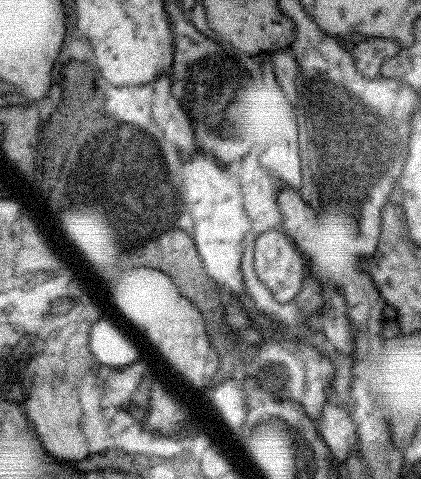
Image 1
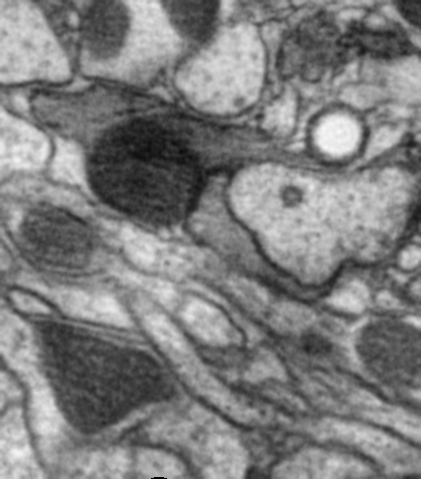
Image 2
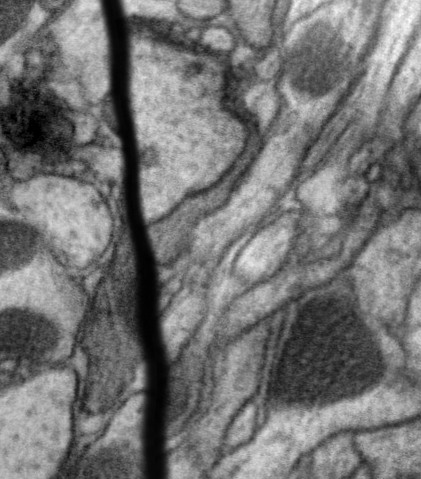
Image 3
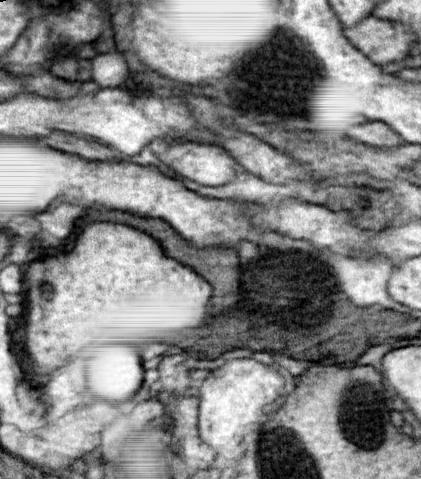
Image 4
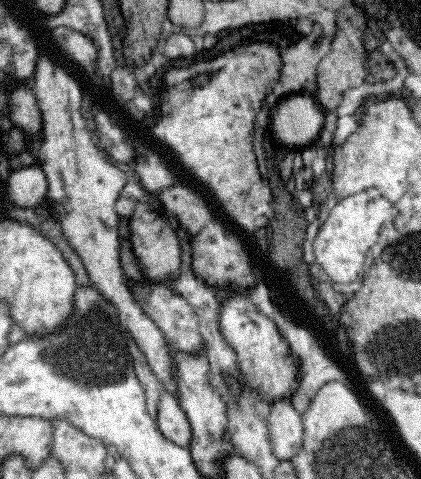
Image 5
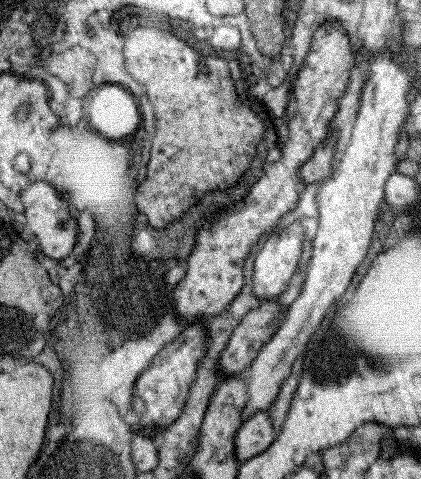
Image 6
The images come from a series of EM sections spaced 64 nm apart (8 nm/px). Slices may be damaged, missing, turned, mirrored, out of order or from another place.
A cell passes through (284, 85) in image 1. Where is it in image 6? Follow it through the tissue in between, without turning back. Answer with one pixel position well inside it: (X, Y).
(253, 435)

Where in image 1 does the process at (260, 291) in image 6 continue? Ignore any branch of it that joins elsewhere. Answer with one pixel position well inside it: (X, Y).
(282, 267)

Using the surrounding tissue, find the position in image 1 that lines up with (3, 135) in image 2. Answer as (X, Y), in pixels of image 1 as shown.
(113, 33)

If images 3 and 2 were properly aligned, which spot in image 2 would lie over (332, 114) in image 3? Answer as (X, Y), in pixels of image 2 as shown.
(341, 370)

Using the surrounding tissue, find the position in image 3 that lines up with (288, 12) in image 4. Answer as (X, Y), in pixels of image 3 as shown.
(391, 383)

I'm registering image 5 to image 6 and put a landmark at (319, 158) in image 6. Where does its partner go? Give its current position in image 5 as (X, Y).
(121, 142)

